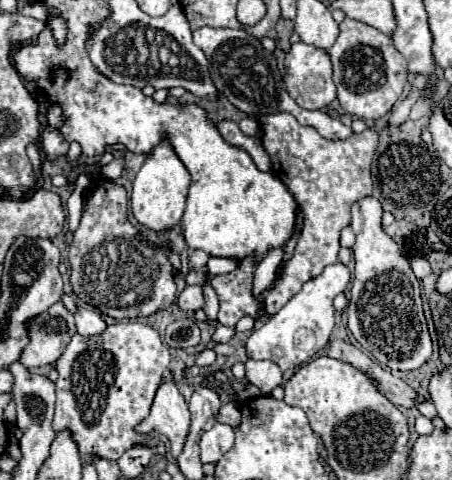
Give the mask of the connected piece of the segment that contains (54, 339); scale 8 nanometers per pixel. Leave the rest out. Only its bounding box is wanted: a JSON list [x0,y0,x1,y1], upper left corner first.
[21,301,75,369]

